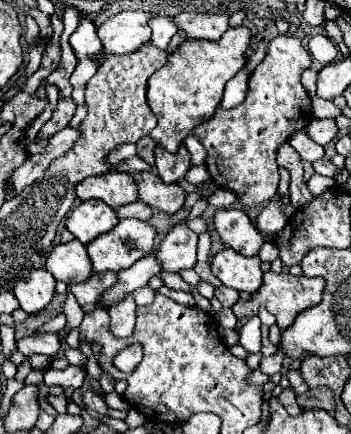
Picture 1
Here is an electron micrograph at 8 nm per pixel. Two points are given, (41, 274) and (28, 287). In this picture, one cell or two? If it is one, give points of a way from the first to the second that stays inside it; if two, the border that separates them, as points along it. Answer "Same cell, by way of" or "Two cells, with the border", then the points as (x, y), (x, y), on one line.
Same cell, by way of (36, 283)

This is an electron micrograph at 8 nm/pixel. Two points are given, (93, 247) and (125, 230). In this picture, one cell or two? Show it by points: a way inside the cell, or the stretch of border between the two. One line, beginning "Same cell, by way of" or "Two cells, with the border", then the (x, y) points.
Same cell, by way of (109, 237)

